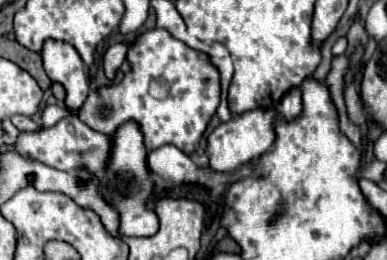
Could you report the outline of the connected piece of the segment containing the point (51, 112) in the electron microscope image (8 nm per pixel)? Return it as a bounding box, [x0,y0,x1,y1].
[41,105,77,127]

